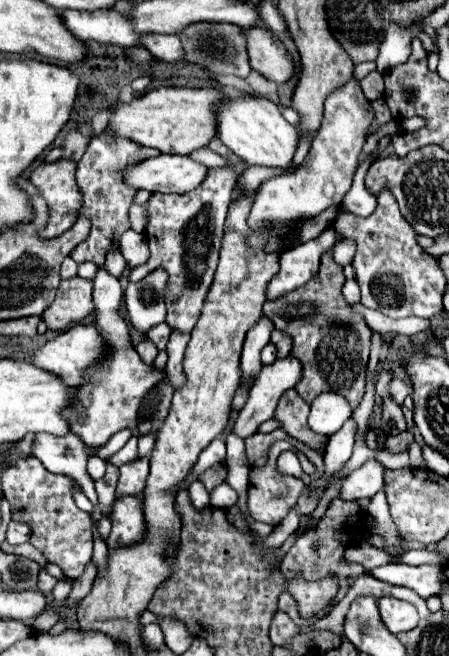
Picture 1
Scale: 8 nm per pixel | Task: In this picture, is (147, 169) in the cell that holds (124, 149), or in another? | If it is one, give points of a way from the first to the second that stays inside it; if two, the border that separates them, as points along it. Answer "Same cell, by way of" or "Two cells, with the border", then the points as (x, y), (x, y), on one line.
Two cells, with the border (137, 191), (124, 184), (123, 169), (142, 160), (159, 156)

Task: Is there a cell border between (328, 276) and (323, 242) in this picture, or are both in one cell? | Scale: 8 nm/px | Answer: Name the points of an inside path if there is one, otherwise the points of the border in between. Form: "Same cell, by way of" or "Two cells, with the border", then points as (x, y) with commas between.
Two cells, with the border (279, 299), (287, 295), (289, 291), (300, 288), (308, 280), (312, 280), (320, 271), (321, 257), (324, 255), (324, 252), (331, 249)

